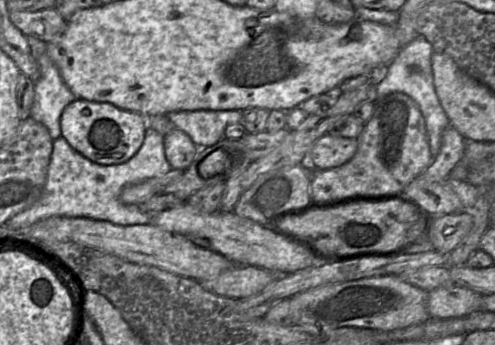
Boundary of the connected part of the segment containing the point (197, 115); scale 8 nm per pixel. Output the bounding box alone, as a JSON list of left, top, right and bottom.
[166,111,242,148]

